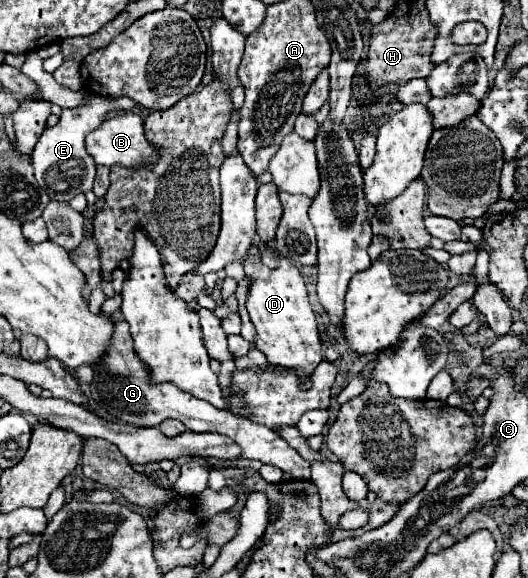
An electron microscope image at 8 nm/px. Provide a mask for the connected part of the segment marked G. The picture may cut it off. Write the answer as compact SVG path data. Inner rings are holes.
M111 315L115 321L115 333L111 347L107 349L107 355L99 365L93 367L93 383L91 383L91 397L99 405L101 411L109 413L113 419L137 427L157 427L165 419L181 419L187 429L197 433L221 433L227 435L241 447L241 457L253 461L259 459L261 463L277 465L283 473L291 475L293 479L311 479L309 463L287 445L285 439L281 439L275 431L271 431L265 425L257 425L245 417L237 417L229 411L217 409L211 403L205 403L201 399L195 399L193 395L187 395L185 391L177 389L173 383L153 383L149 369L145 363L141 363L139 355L133 351L133 339L129 335L129 325L121 315Z

